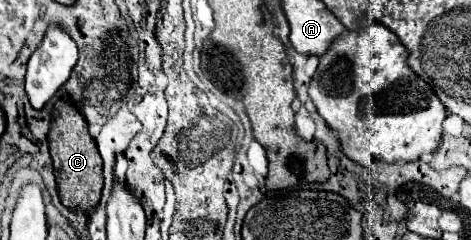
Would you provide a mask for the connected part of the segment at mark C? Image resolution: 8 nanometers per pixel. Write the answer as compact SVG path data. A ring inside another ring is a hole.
M61 98L53 106L53 124L49 130L49 148L59 188L59 198L63 206L73 210L83 210L91 214L93 208L99 204L101 188L103 188L103 172L101 172L101 156L97 152L95 140L87 130L87 122L79 116L77 108L67 100Z

